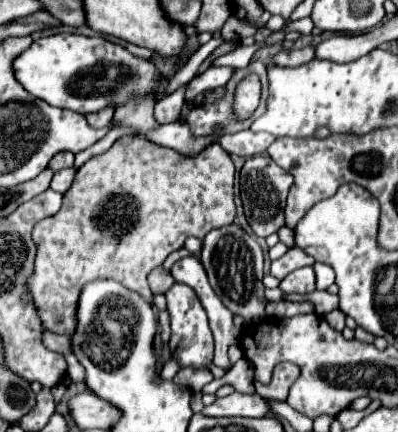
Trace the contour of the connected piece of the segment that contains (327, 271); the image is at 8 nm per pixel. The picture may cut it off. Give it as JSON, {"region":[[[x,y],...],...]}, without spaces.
{"region":[[[315,263],[313,265],[313,269],[315,269],[315,275],[317,275],[317,289],[321,289],[321,291],[325,291],[329,285],[333,285],[333,281],[335,281],[335,273],[333,273],[333,267],[327,267],[325,263]]]}

